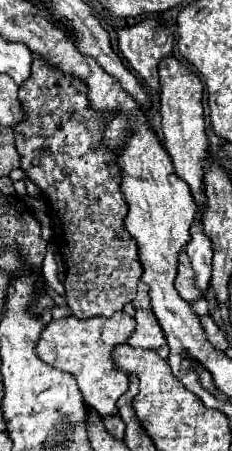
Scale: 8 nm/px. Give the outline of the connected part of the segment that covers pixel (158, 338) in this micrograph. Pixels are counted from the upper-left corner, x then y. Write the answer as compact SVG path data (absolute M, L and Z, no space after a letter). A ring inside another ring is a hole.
M143 280L139 282L137 288L137 296L133 300L135 306L135 332L129 336L129 344L137 346L137 348L159 348L161 344L165 344L165 336L161 332L161 326L157 324L153 312L151 312L151 304L149 304L149 296L147 296L149 288L143 284Z

